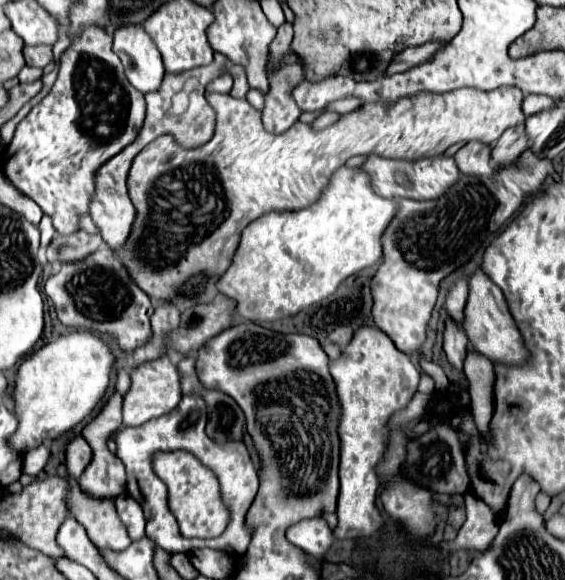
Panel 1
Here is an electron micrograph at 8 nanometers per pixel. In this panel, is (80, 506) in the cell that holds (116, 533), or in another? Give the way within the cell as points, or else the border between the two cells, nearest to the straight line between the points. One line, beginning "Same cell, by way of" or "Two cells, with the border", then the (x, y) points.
Same cell, by way of (103, 520), (98, 511)

